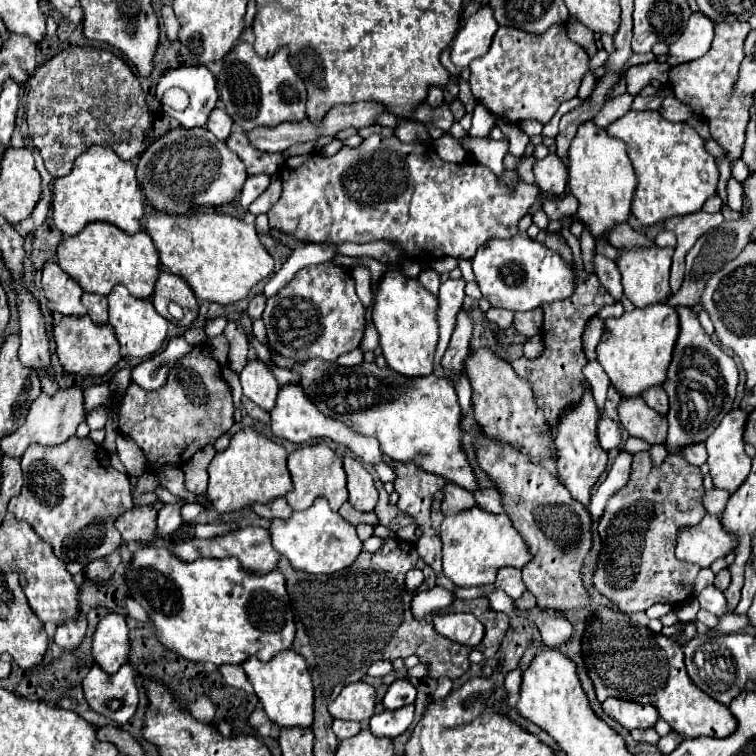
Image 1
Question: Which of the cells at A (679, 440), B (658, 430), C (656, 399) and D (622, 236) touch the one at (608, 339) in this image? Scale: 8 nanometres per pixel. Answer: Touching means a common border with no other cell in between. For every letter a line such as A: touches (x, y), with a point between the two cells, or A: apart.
A: touches (674, 344)
B: touches (631, 395)
C: touches (650, 387)
D: apart

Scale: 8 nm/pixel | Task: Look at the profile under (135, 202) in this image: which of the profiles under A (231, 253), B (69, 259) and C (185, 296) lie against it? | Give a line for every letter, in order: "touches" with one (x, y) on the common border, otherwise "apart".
A: touches (144, 215)
B: touches (109, 223)
C: apart

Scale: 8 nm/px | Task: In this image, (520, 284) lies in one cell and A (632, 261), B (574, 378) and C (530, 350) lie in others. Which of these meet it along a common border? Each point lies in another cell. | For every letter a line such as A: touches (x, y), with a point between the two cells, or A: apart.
A: apart
B: touches (568, 264)
C: apart

